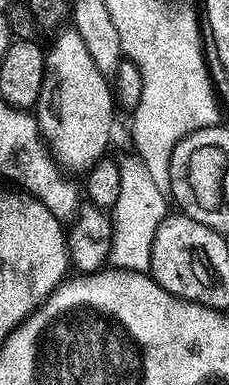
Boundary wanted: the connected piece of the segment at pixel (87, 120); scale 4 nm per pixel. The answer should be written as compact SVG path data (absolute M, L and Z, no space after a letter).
M68 29L55 37L54 44L46 51L46 76L40 89L36 118L43 138L63 168L72 167L86 173L110 151L110 134L114 131L114 95L110 92L110 83L111 80L102 75L100 69L96 69L96 61L92 61L92 56L84 45L84 37L77 30Z

